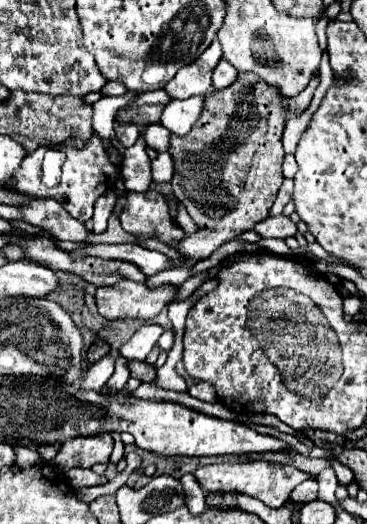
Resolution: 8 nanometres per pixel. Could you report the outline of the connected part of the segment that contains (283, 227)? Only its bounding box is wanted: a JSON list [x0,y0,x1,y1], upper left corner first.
[254,215,298,239]

